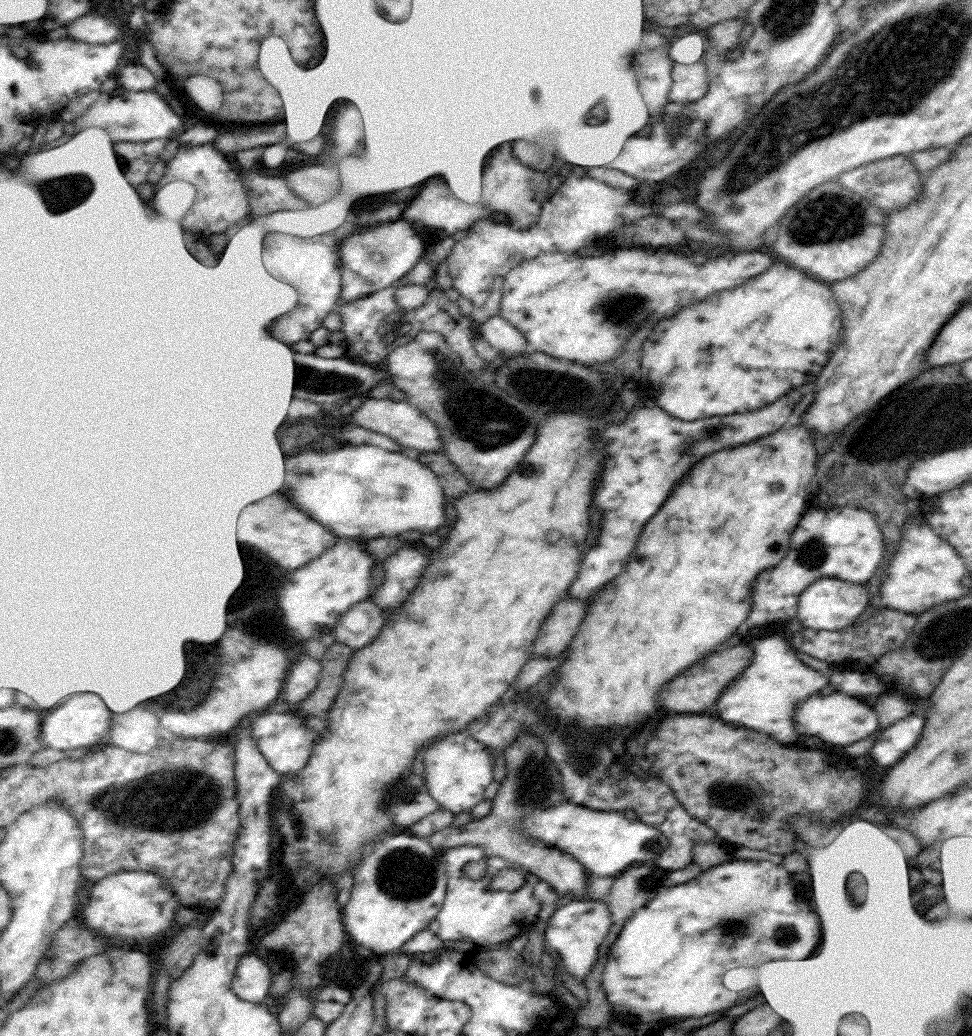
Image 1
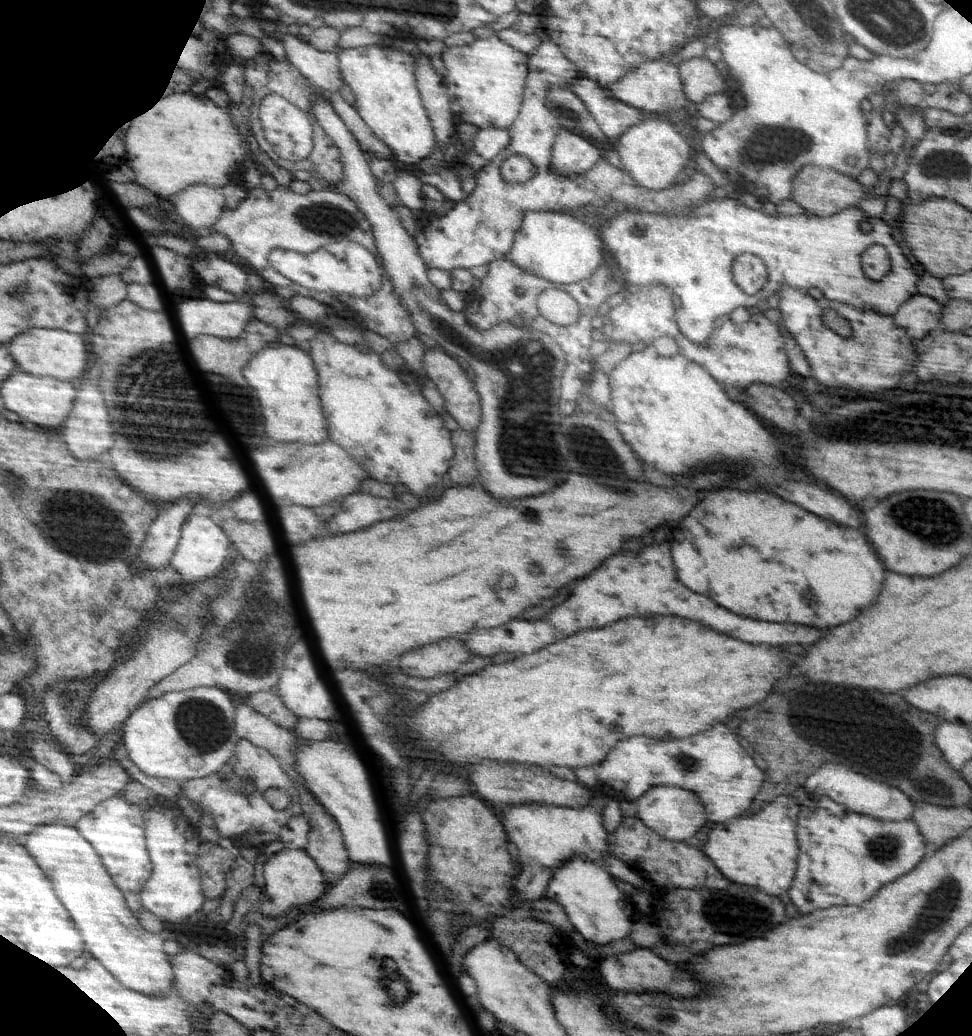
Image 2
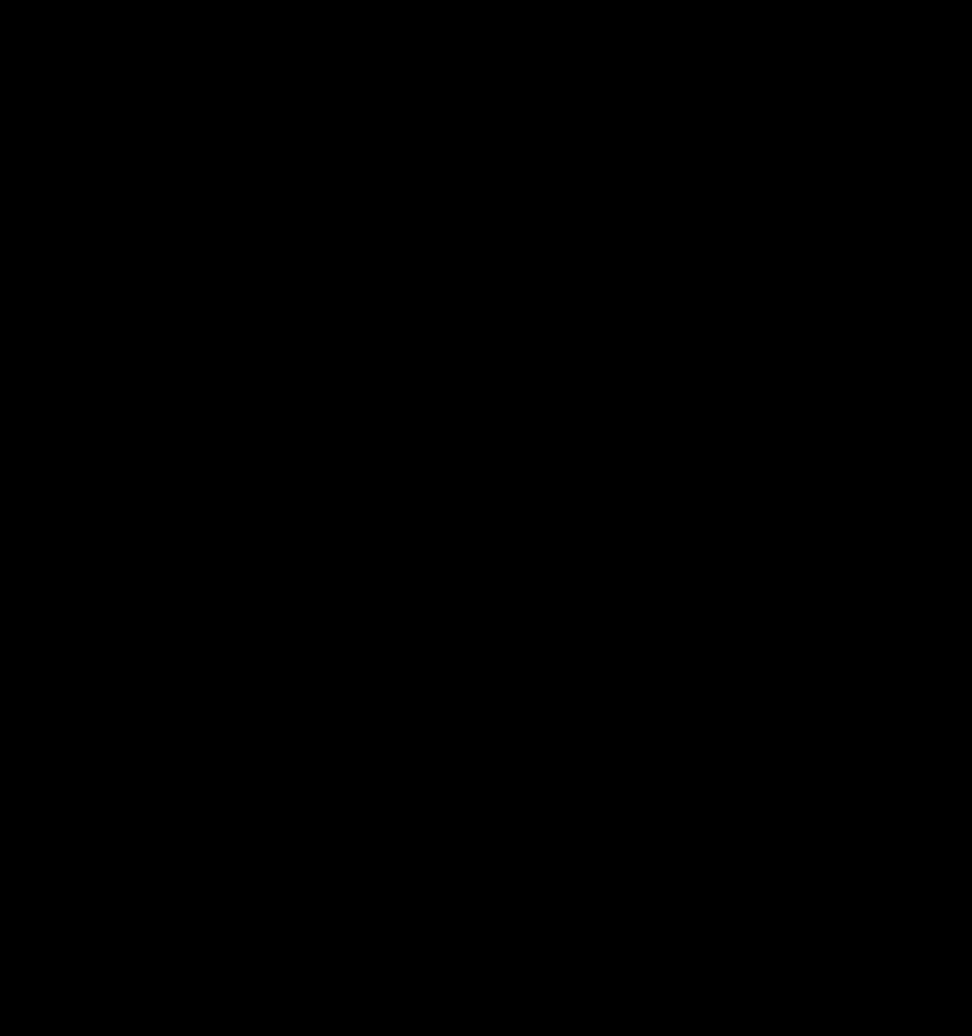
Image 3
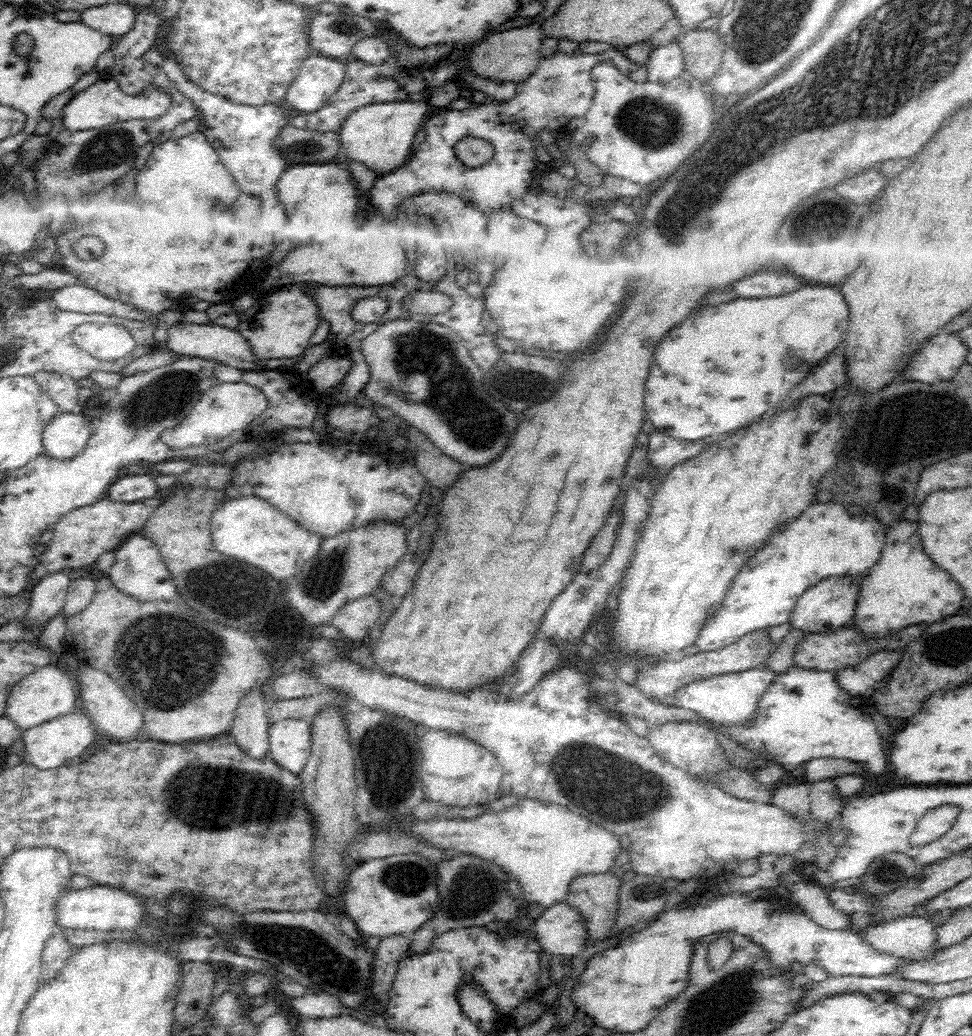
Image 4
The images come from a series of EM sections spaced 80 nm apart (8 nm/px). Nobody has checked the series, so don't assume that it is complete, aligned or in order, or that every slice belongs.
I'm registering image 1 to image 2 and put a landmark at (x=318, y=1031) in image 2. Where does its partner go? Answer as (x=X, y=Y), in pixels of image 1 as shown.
(x=692, y=1024)

